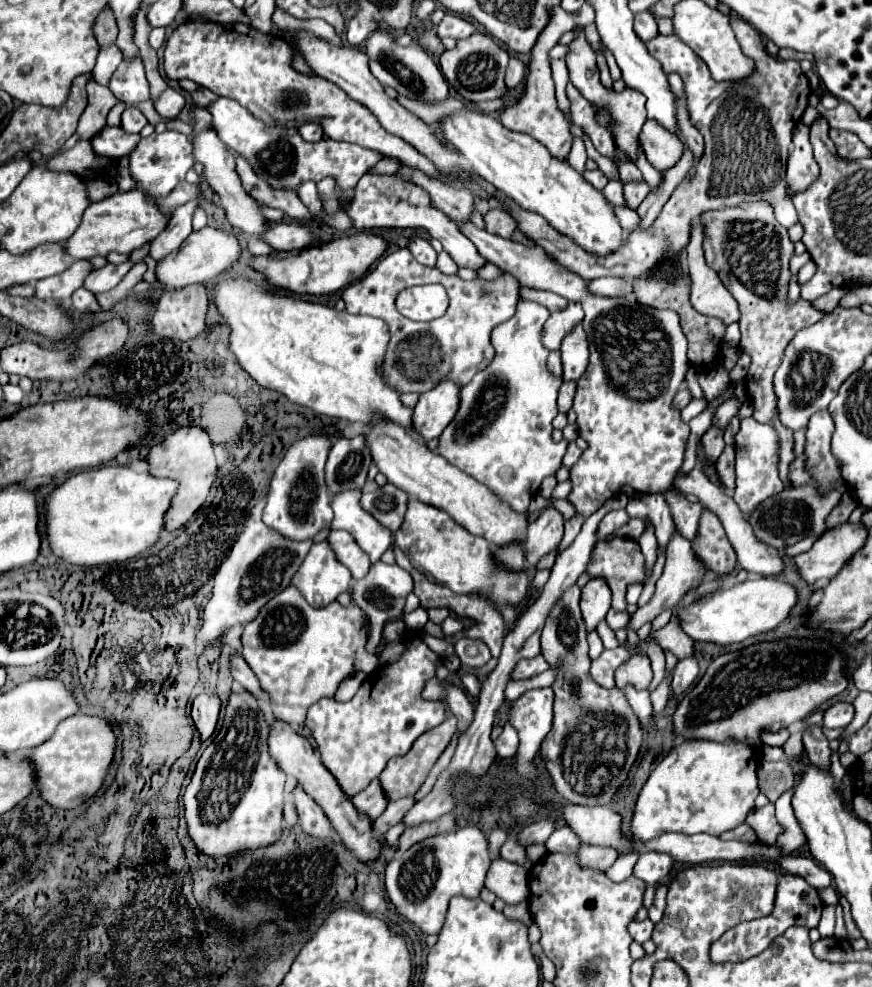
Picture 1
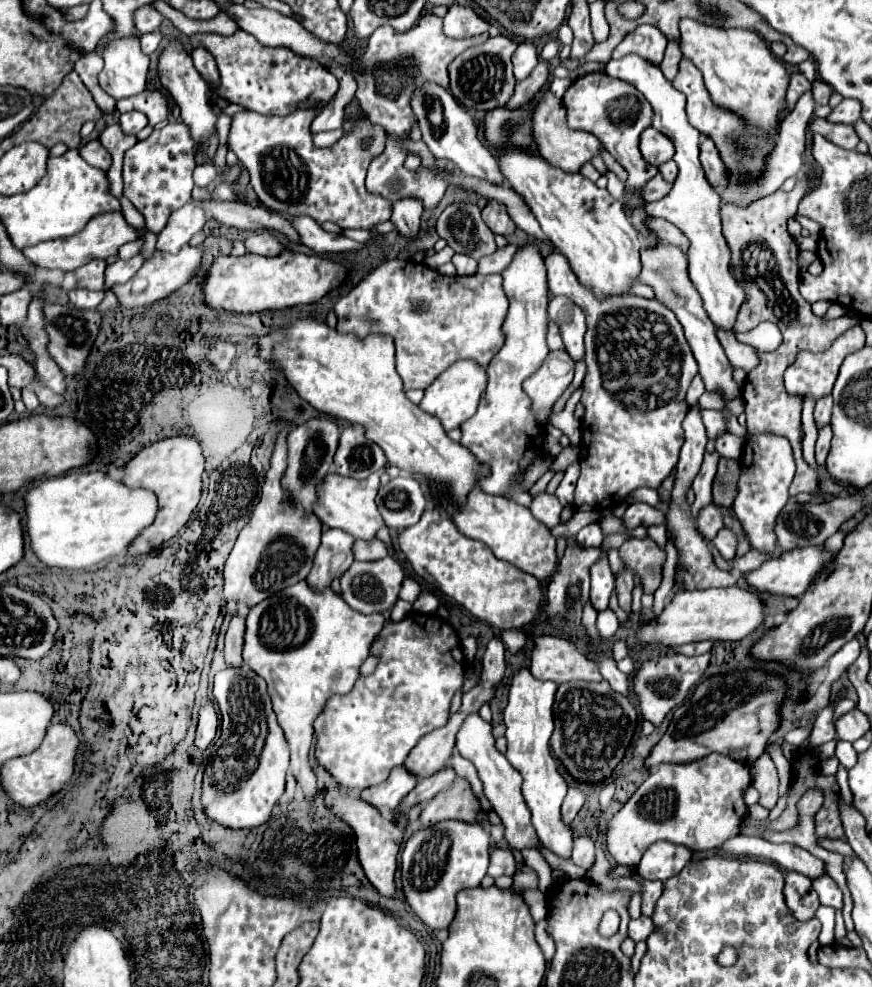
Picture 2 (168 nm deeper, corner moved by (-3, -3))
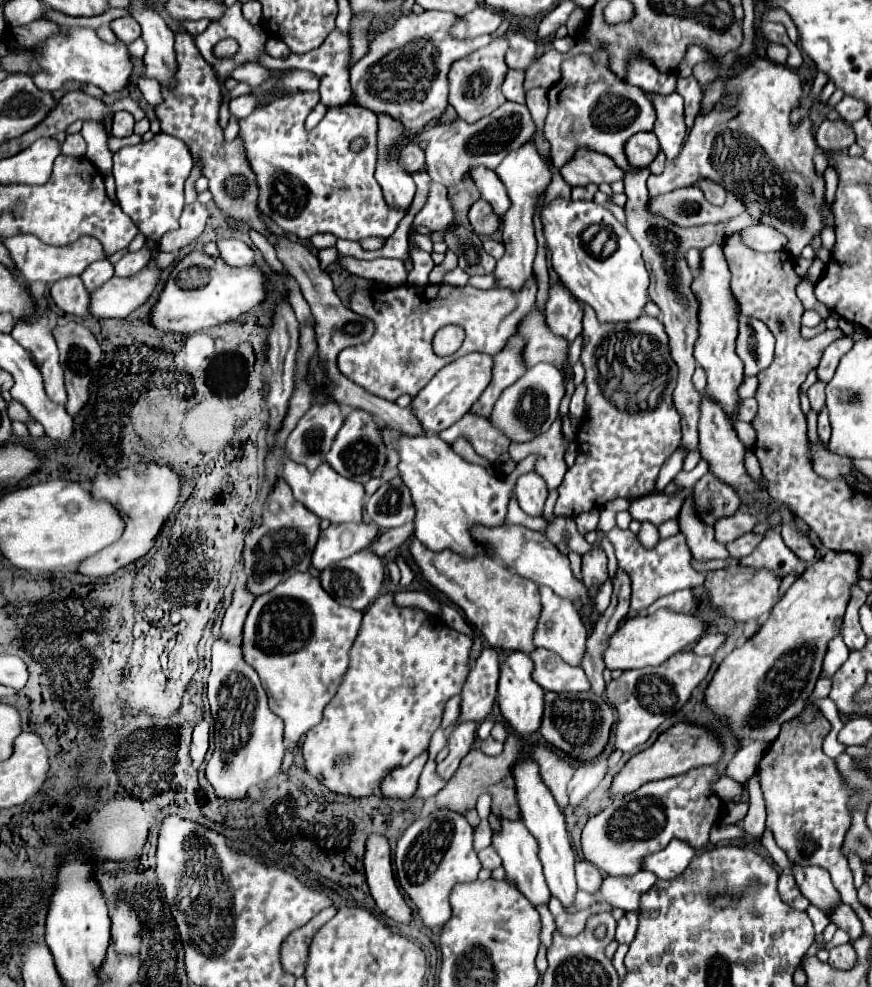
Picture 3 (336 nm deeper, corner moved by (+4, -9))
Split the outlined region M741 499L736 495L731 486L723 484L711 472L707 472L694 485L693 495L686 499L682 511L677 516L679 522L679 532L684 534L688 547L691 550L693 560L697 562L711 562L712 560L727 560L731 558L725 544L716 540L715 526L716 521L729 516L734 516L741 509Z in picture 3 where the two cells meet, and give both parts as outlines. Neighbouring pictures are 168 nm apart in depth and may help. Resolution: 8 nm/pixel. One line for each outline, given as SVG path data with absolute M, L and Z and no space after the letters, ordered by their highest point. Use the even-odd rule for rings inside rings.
M707 472L700 478L693 488L693 509L699 518L708 526L715 526L716 521L729 516L734 516L741 509L741 499L736 495L731 486L723 484L711 472Z
M692 496L686 499L677 519L679 532L684 534L693 560L703 563L731 558L726 545L716 540L714 528L702 521L693 509Z

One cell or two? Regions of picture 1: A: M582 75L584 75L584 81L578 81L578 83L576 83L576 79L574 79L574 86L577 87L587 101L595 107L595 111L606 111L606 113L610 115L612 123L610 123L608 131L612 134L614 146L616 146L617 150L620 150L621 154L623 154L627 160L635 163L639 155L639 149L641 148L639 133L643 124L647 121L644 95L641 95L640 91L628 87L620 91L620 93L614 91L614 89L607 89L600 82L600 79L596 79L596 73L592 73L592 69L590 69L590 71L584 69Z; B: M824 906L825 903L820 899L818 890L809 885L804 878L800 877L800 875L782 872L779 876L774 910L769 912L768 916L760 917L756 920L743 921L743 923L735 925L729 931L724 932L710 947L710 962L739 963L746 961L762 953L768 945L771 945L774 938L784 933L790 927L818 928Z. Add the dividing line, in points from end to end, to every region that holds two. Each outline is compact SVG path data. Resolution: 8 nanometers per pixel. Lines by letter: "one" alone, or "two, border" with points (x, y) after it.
A: one
B: one

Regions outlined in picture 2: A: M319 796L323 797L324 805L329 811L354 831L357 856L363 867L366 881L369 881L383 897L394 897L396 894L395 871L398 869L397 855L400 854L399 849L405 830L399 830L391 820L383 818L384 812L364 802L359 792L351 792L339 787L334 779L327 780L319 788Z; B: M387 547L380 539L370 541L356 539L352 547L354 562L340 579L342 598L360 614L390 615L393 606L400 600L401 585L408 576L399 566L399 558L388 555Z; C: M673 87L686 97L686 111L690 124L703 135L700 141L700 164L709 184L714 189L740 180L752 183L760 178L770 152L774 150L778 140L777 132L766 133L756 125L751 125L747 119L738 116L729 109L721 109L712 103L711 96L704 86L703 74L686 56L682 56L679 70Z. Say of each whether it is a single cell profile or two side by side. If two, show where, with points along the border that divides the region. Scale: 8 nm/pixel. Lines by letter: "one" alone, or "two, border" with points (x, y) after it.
A: one
B: two, border (387, 555), (371, 561), (354, 560)
C: two, border (703, 136), (707, 136), (714, 144), (725, 168), (726, 178), (729, 181)

